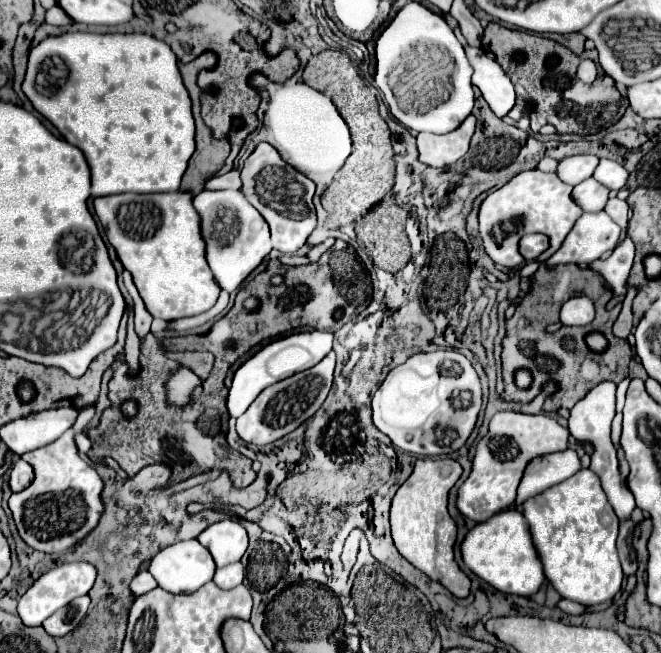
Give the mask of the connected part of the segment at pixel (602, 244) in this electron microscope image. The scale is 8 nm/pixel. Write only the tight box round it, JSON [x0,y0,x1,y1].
[546,212,620,266]

